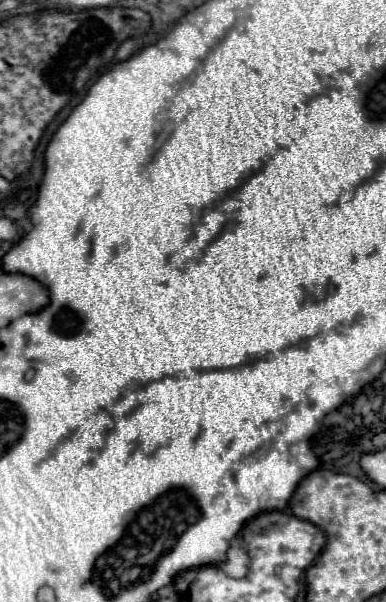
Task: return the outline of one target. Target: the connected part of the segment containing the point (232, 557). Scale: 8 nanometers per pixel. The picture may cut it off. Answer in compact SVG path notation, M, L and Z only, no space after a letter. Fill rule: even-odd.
M232 545L228 549L228 559L224 563L216 563L216 567L220 567L226 575L234 579L242 579L248 573L248 565L250 565L248 553L238 545Z

